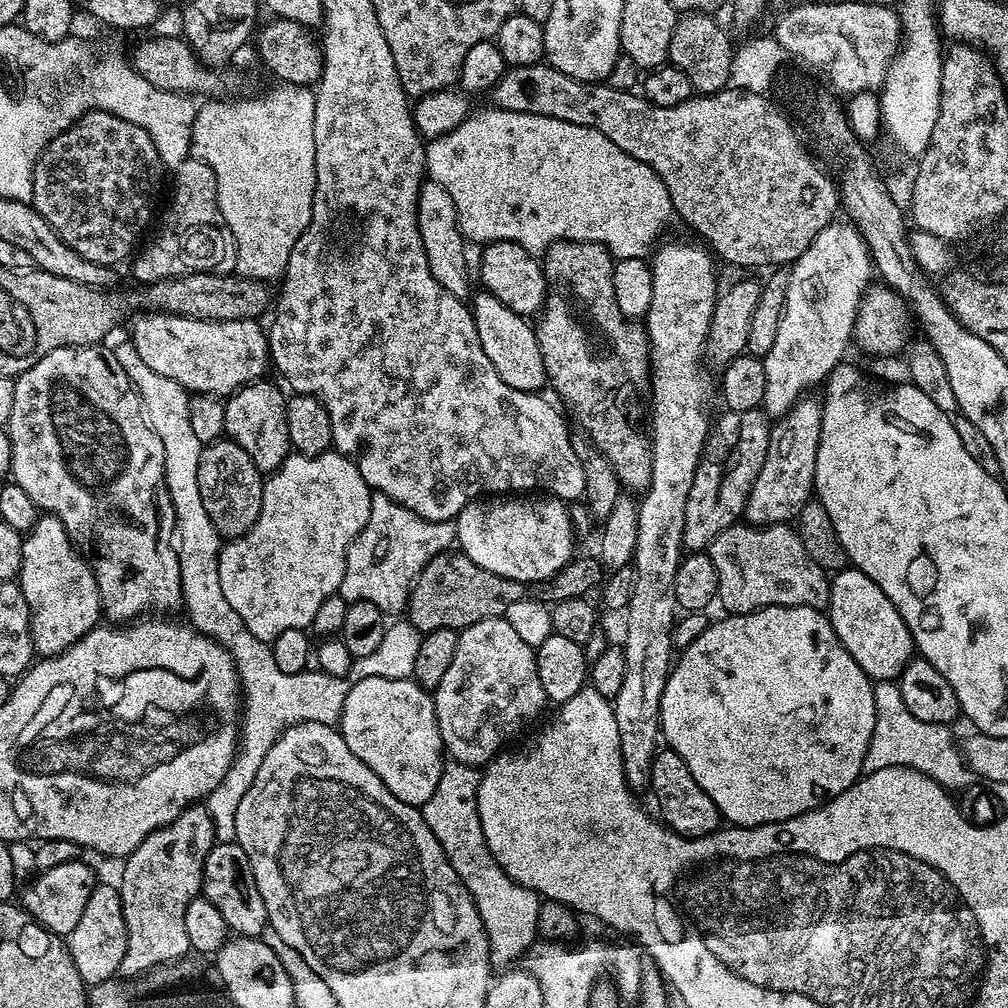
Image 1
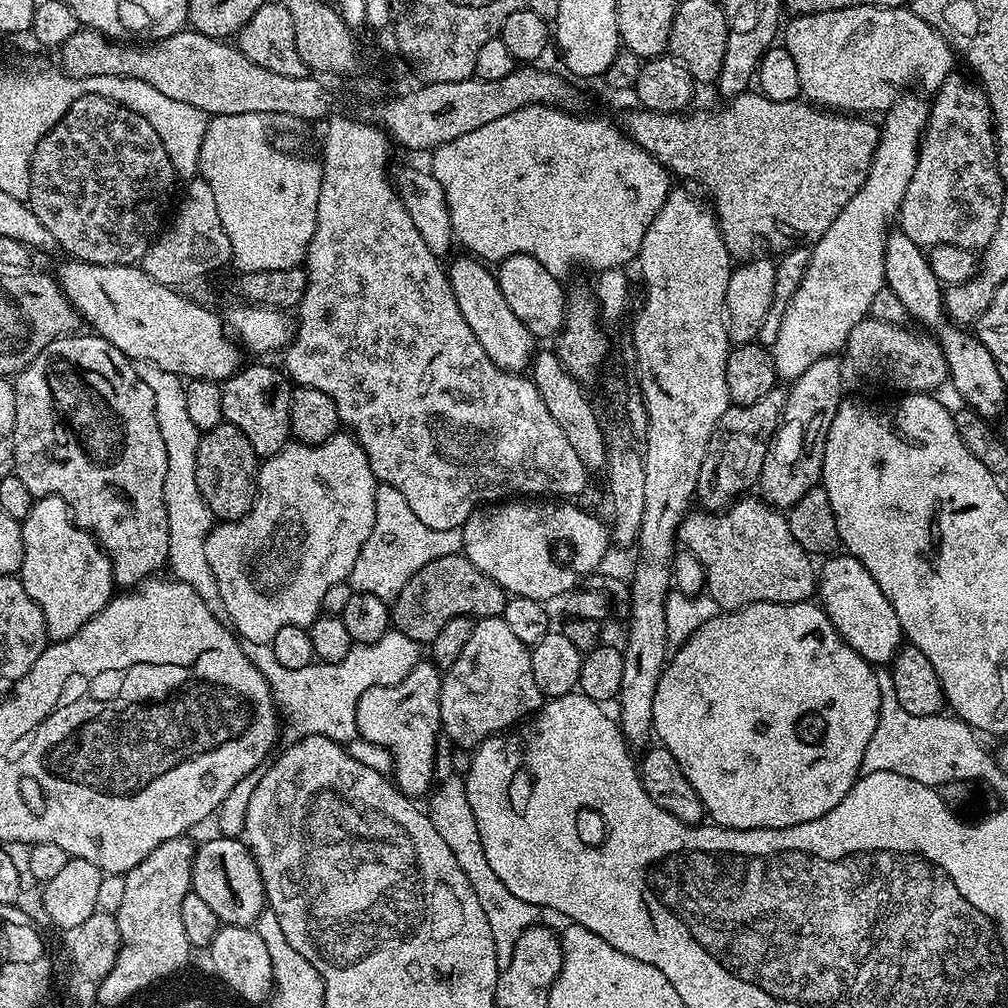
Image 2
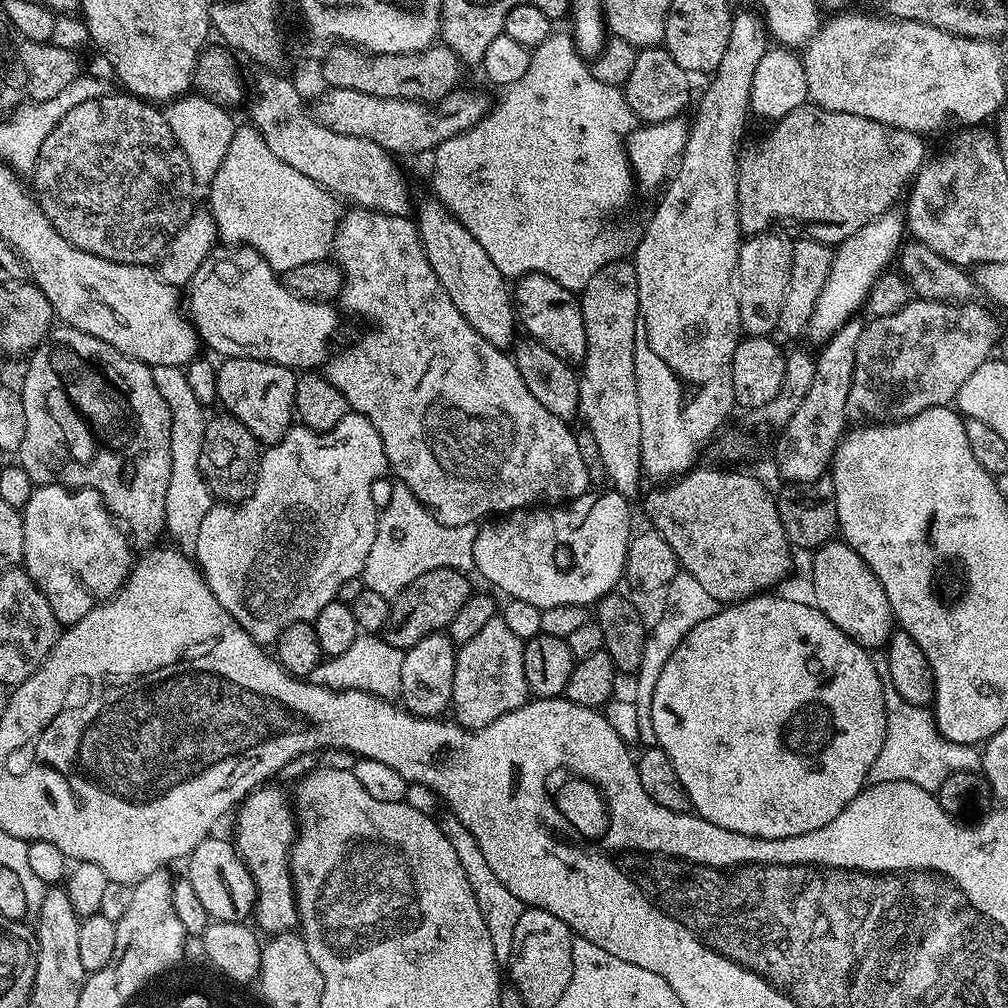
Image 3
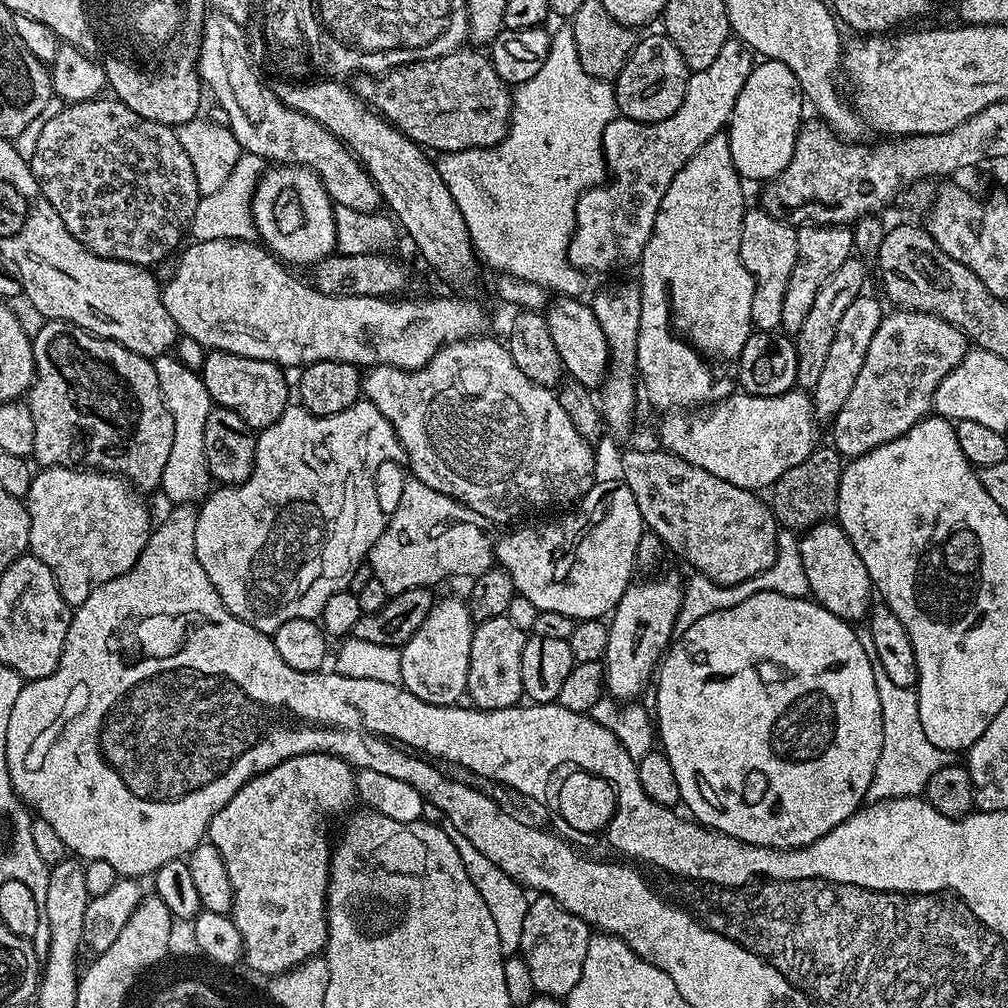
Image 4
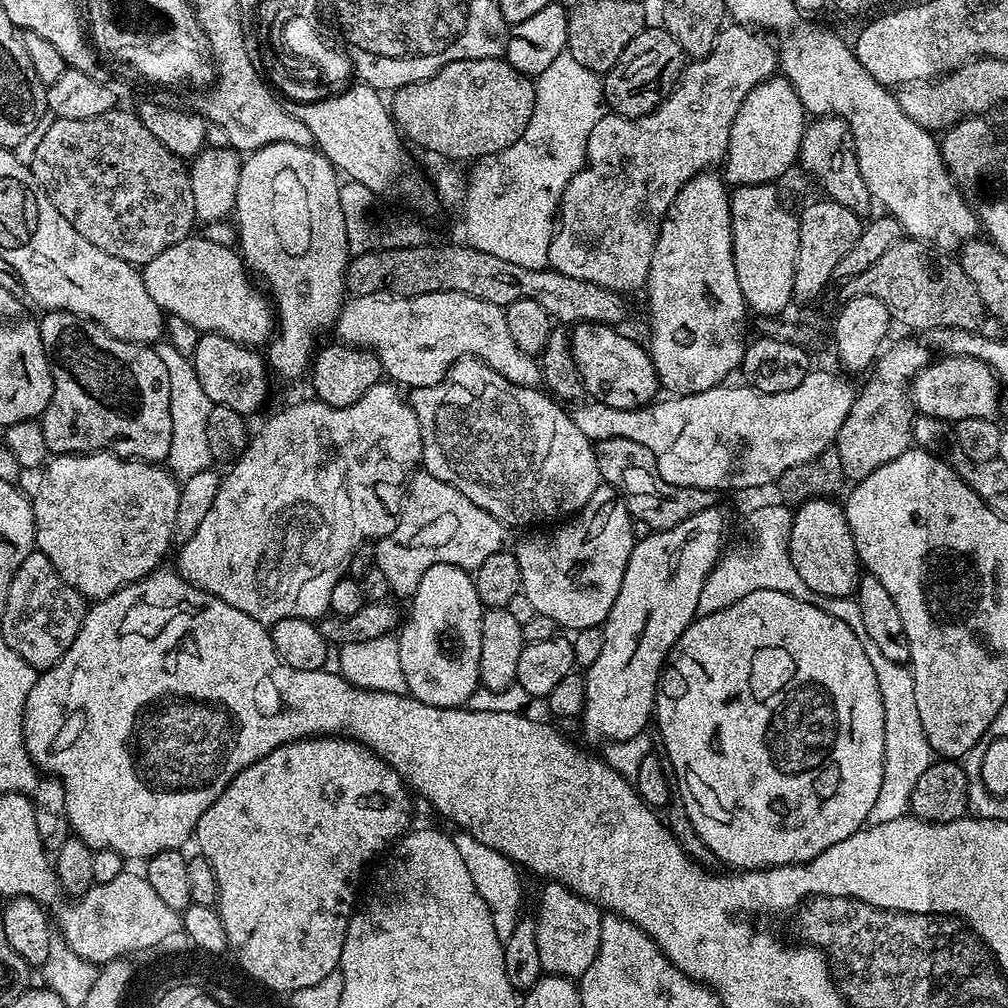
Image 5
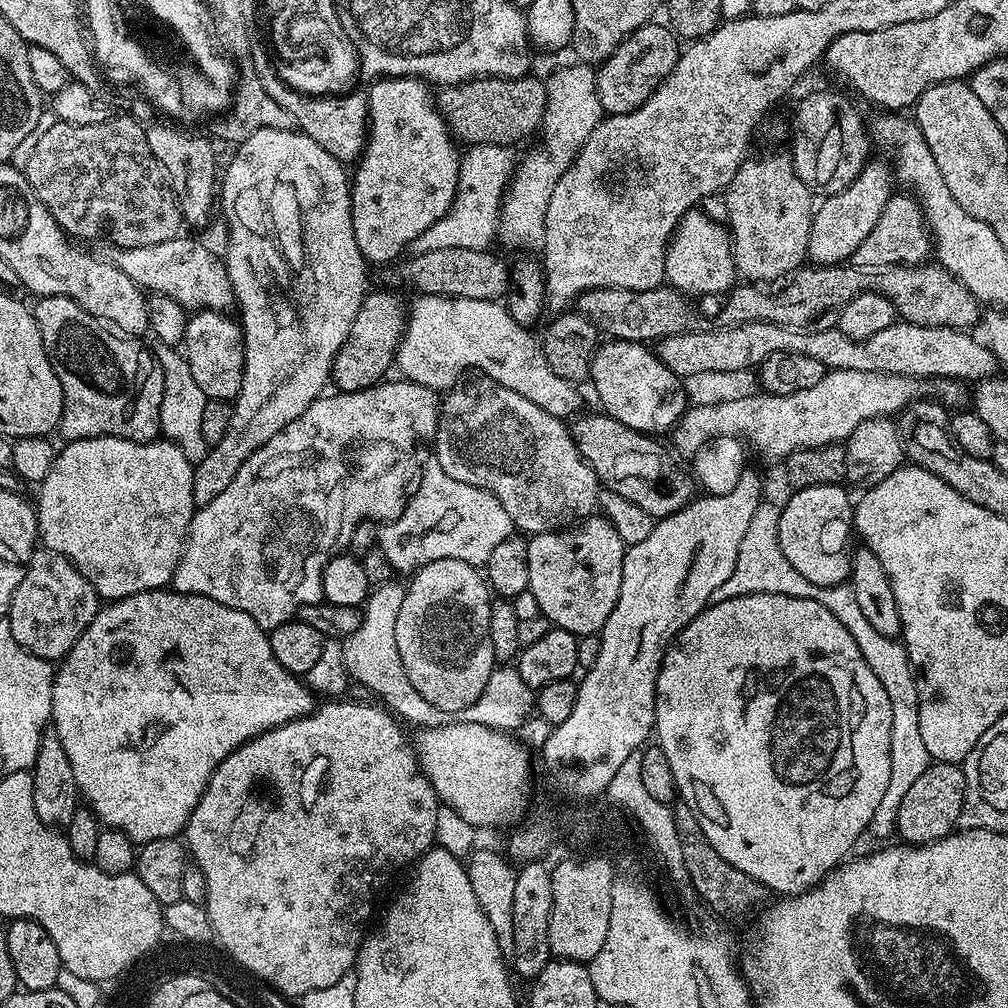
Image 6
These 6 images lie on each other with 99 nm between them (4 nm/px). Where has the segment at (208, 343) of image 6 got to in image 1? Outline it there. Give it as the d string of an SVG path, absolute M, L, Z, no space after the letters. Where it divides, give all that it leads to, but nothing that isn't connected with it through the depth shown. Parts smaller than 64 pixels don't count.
M268 378L253 380L251 384L237 388L224 400L224 436L242 446L242 450L250 454L250 462L254 462L254 466L262 474L275 472L292 452L290 434L286 430L286 392L279 383L276 384L271 384Z

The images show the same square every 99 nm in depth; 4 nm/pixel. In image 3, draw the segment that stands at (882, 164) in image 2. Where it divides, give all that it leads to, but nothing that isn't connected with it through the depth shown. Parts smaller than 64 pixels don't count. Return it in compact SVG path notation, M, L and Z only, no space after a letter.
M889 210L866 222L853 236L841 240L832 254L832 265L826 282L819 285L816 305L807 313L806 328L817 342L829 340L846 321L865 307L871 286L889 267L906 236L906 220L896 210Z

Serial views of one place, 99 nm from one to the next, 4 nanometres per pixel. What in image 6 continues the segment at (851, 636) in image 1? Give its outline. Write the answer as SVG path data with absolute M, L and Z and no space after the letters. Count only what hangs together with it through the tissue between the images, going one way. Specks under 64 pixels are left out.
M823 484L797 488L788 501L783 501L778 522L778 542L786 562L814 582L814 586L845 583L852 570L848 539L854 536L854 500L848 497L844 484Z

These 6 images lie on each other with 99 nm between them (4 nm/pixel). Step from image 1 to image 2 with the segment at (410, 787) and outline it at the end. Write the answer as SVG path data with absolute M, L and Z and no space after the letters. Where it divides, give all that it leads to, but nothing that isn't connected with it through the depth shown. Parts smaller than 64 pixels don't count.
M421 662L406 674L406 678L390 686L374 686L358 698L356 731L359 739L385 748L392 755L396 771L394 783L405 796L420 798L433 787L432 775L438 771L436 749L442 736L440 726L441 669L431 662Z

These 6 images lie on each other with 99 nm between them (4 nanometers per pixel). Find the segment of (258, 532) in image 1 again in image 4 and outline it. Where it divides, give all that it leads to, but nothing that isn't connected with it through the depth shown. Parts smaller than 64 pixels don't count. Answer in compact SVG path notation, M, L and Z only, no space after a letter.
M363 398L357 400L354 406L329 416L315 416L305 408L289 406L282 414L282 418L278 418L278 422L259 429L254 454L254 470L250 478L246 478L246 482L241 484L220 486L209 491L196 513L196 529L194 530L196 557L198 562L202 562L202 570L206 570L206 578L214 582L214 590L222 598L226 610L230 610L230 614L254 626L259 632L269 634L276 632L278 626L282 626L282 622L290 622L290 618L316 620L322 606L326 606L326 602L330 599L330 594L338 594L347 589L354 570L358 570L358 566L367 561L368 552L374 546L374 542L382 538L386 523L386 508L384 512L383 506L380 505L380 496L376 493L376 471L383 464L392 464L395 460L403 461L404 459L404 448L400 445L394 426L390 426L390 422L382 418L376 406Z

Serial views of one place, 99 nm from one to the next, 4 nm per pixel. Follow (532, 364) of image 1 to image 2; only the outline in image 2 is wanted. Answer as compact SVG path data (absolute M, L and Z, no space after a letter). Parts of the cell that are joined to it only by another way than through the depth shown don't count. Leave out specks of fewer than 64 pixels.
M460 254L456 261L447 265L448 281L454 290L454 298L458 302L458 310L462 310L462 318L466 318L466 326L474 330L478 342L482 342L482 350L490 354L490 358L500 368L517 374L523 373L531 365L534 355L534 337L518 314L510 310L506 298L500 289L497 273L492 272L487 263L481 262L471 254Z

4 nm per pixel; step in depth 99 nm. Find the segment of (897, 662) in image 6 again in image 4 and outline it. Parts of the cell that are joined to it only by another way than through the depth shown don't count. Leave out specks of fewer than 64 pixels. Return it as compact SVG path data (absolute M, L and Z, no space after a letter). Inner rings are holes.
M780 530L776 533L776 557L774 562L762 574L750 578L746 582L737 584L715 584L710 578L699 574L692 574L688 581L683 581L684 597L680 613L676 619L676 632L685 632L698 618L706 618L706 614L714 614L714 610L726 610L726 606L738 606L738 602L746 602L750 594L759 592L777 592L787 596L809 595L806 582L806 570L802 570L802 554L797 533L791 530ZM857 627L856 633L862 642L862 650L866 650L866 658L870 658L870 666L874 666L874 682L878 682L878 702L882 702L882 754L878 758L878 766L874 766L874 778L864 799L869 804L877 804L883 800L920 796L930 778L934 778L934 774L938 774L942 766L950 763L949 753L934 746L934 742L926 738L926 730L922 730L922 722L918 718L918 698L915 691L894 686L894 682L886 678L886 670L874 650L868 627Z

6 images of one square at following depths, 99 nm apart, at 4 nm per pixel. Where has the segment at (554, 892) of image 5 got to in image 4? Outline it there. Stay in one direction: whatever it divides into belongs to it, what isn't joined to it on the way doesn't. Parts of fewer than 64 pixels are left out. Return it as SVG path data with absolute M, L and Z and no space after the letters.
M540 894L529 903L526 910L526 922L522 922L522 942L518 952L523 957L526 966L529 967L530 979L539 995L567 998L570 992L574 990L579 975L582 974L589 937L590 929L587 922L574 914L570 914L570 910L566 910L553 896Z

